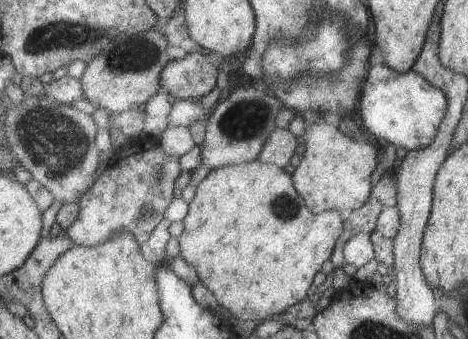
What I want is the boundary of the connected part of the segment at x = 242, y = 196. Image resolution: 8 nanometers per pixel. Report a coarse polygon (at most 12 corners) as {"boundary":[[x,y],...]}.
{"boundary":[[281,166],[215,168],[178,238],[243,321],[307,299],[346,214]]}

